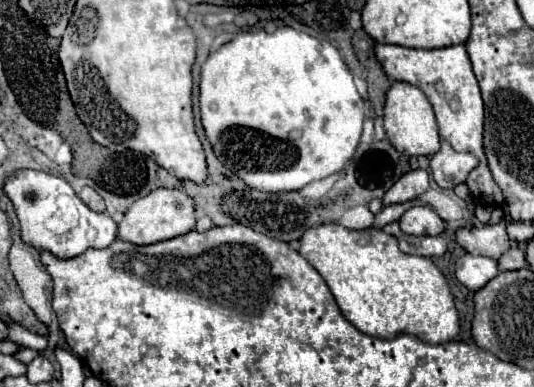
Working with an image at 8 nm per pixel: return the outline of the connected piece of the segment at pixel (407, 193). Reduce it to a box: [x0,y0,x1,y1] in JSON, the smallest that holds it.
[383,170,429,206]

